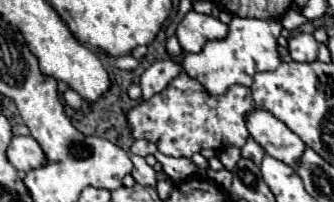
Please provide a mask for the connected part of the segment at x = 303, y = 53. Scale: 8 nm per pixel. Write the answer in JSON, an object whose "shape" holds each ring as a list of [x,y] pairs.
{"shape":[[[294,34],[290,36],[290,56],[296,62],[314,62],[318,56],[318,42],[312,34]]]}

